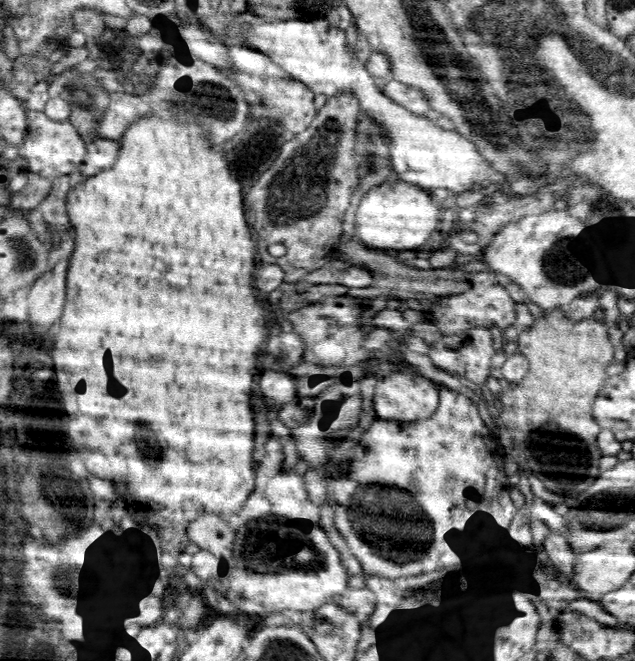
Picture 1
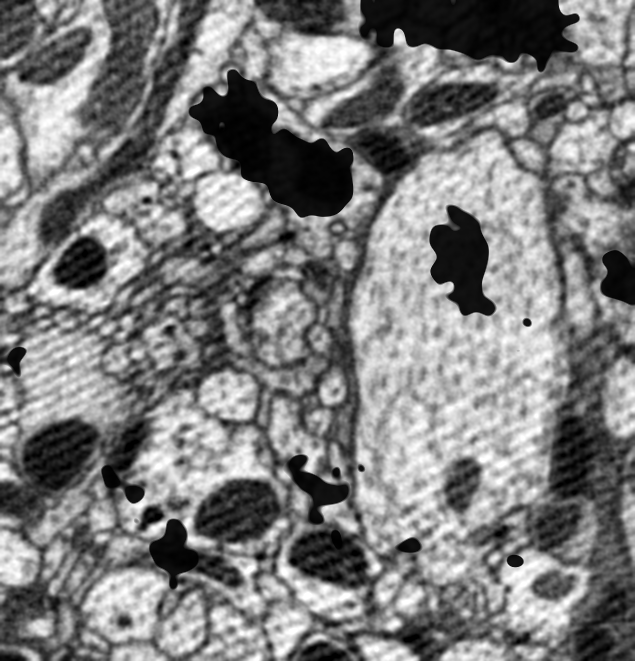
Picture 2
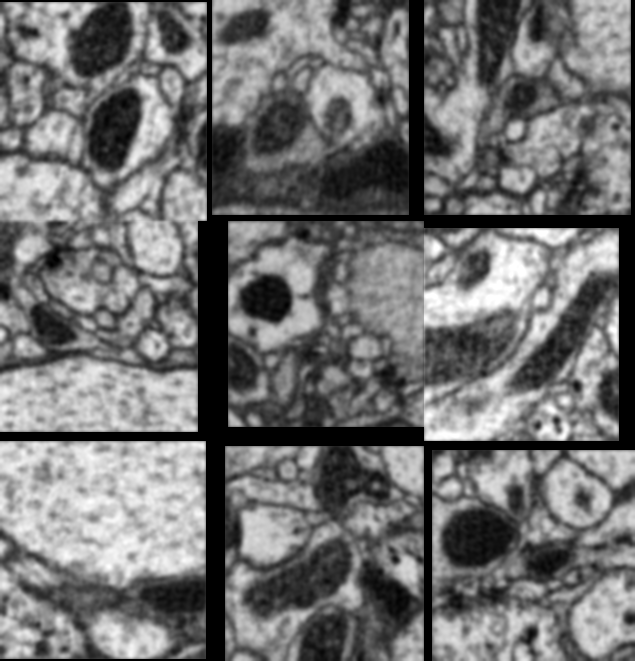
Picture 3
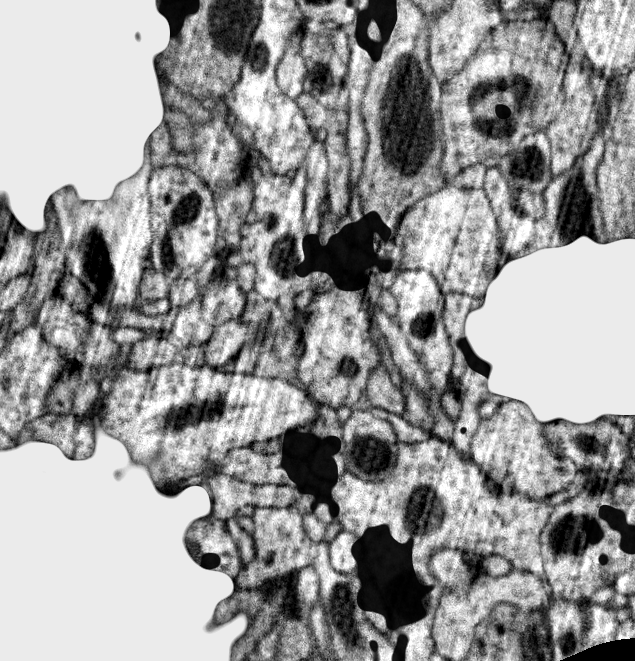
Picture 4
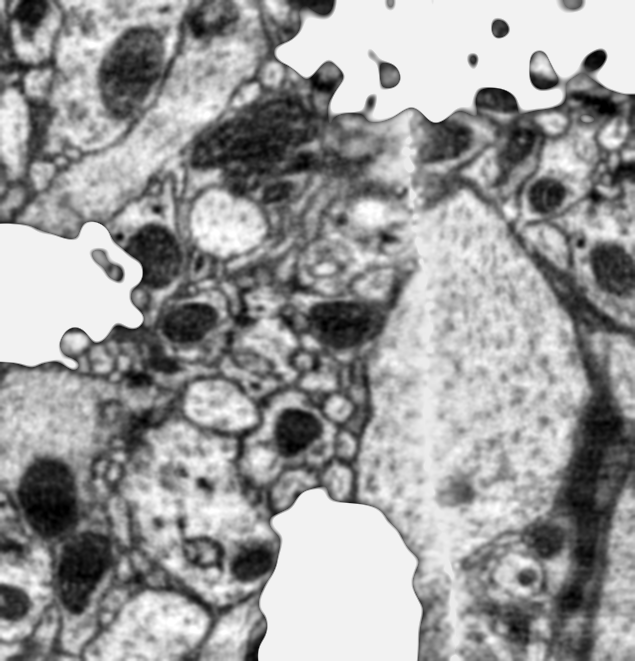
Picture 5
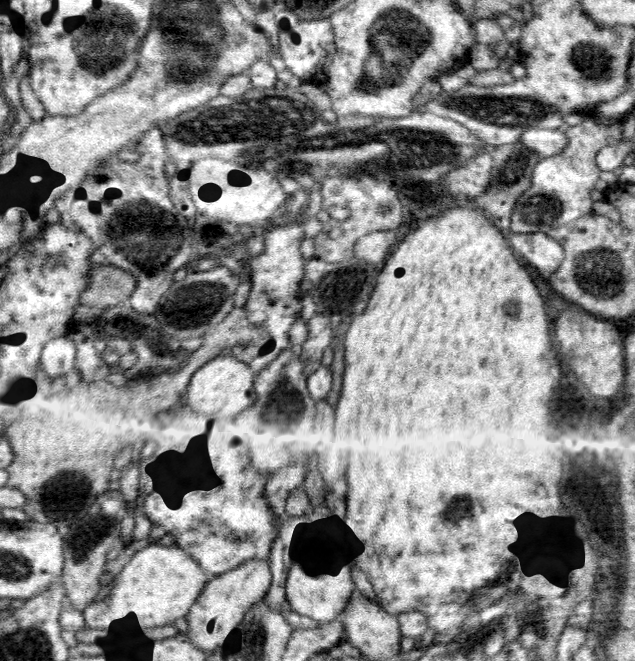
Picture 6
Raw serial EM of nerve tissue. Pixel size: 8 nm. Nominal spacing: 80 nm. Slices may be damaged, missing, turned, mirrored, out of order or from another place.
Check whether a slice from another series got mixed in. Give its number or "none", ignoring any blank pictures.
4

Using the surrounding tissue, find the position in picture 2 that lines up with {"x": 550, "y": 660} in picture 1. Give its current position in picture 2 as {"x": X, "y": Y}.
{"x": 71, "y": 647}

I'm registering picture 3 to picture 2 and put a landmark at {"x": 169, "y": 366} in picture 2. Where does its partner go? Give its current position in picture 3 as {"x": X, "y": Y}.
{"x": 377, "y": 398}

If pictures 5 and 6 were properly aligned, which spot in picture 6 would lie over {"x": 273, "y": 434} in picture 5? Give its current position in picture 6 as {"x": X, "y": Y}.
{"x": 263, "y": 415}

